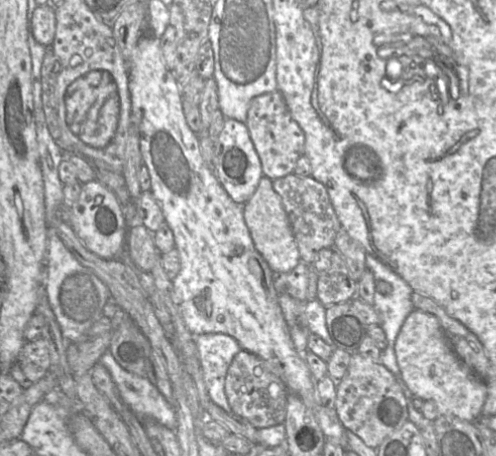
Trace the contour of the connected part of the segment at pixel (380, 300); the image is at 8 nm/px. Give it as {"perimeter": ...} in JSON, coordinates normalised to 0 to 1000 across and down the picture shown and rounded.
{"perimeter":[[[738,557],[738,586],[750,594],[758,616],[776,614],[792,627],[784,649],[756,638],[752,673],[764,691],[766,715],[780,741],[780,761],[768,776],[770,796],[794,825],[808,825],[796,748],[821,693],[835,680],[829,658],[835,636],[806,603],[748,557]]]}

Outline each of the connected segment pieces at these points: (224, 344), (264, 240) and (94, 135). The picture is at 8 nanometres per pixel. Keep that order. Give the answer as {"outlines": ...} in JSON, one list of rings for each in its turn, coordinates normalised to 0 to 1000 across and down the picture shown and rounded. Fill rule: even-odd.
{"outlines":[[[[415,730],[393,737],[399,787],[419,866],[431,886],[460,908],[470,908],[452,846],[470,785],[488,768],[464,735]]],[[[530,386],[506,434],[490,450],[494,489],[514,544],[540,577],[550,599],[587,596],[607,572],[587,491],[567,432],[552,417],[548,395]]],[[[188,154],[143,182],[131,206],[133,268],[141,285],[175,318],[210,325],[226,307],[240,263],[236,186],[212,154]]]]}

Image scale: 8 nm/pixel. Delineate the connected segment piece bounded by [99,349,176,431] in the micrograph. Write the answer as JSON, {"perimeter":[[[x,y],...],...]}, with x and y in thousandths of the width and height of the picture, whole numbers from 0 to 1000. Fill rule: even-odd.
{"perimeter":[[[220,765],[202,783],[200,794],[222,818],[246,879],[280,921],[306,917],[339,941],[355,943],[351,895],[296,827],[282,827],[250,811],[232,792]]]}

